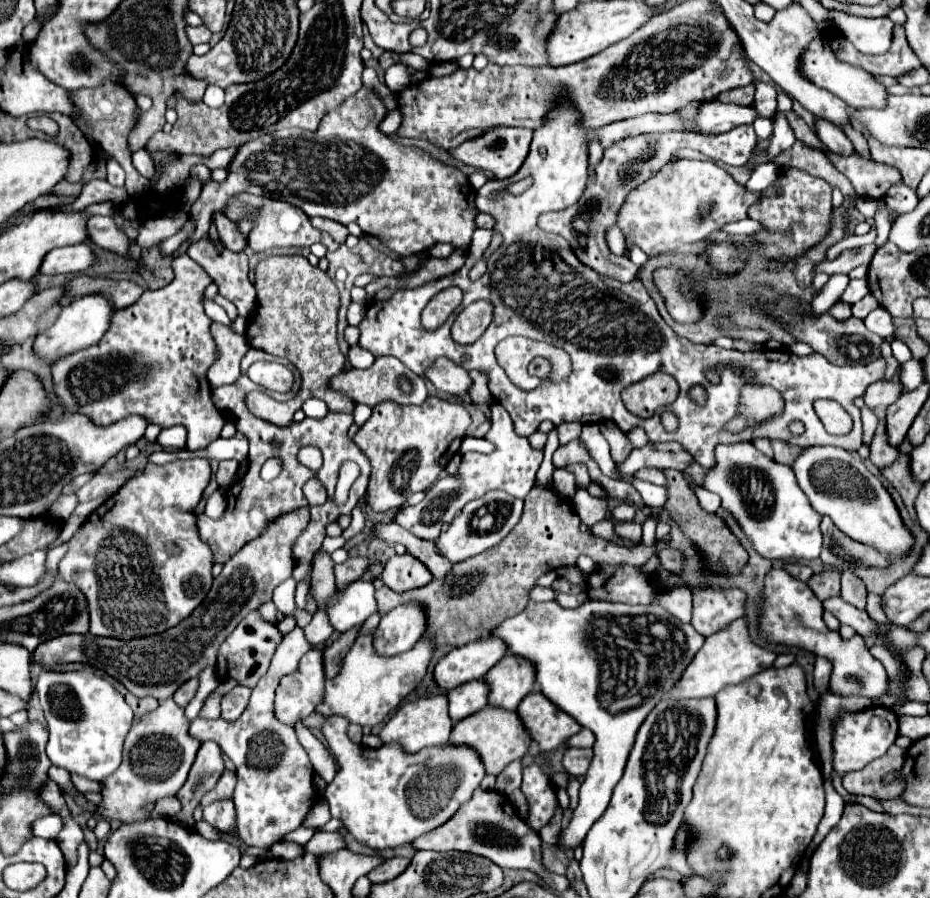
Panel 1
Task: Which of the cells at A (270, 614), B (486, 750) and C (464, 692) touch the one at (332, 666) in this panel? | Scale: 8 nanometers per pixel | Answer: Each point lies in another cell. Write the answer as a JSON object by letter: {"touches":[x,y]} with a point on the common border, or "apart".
{"A":"apart","B":"apart","C":"apart"}

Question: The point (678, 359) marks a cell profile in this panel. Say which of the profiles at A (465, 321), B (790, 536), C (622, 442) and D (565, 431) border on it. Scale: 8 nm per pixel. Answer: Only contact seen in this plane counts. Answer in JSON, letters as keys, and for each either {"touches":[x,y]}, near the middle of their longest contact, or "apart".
{"A":{"touches":[482,333]},"B":{"touches":[714,455]},"C":{"touches":[615,423]},"D":{"touches":[571,421]}}

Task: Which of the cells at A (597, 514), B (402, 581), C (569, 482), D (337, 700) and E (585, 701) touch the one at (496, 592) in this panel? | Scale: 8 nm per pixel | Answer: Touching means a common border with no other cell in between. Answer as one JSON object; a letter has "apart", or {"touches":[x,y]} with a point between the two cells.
{"A":{"touches":[577,515]},"B":{"touches":[406,591]},"C":{"touches":[560,494]},"D":{"touches":[432,635]},"E":{"touches":[510,617]}}

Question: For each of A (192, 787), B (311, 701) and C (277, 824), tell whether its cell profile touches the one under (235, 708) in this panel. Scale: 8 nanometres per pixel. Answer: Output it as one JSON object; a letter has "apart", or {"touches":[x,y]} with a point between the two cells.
{"A":"apart","B":"apart","C":{"touches":[242,713]}}

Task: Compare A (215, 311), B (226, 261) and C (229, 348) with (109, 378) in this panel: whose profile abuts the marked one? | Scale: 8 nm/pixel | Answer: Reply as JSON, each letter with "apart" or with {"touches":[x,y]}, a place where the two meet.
{"A":{"touches":[204,310]},"B":{"touches":[200,266]},"C":{"touches":[215,355]}}

